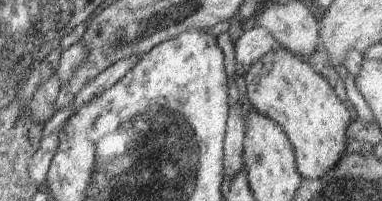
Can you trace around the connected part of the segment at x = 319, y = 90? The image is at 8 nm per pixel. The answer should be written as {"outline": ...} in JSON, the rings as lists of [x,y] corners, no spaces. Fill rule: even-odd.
{"outline":[[[284,47],[270,50],[249,67],[242,77],[242,89],[246,90],[252,109],[279,123],[289,136],[298,173],[303,179],[320,179],[346,154],[347,131],[354,115],[338,99],[334,87],[302,57]]]}

